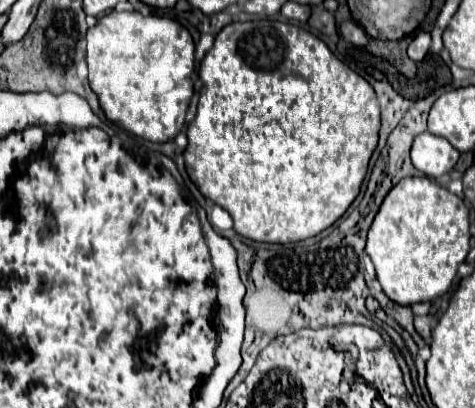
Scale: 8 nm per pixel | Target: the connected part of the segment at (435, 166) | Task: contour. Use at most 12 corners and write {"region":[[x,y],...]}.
{"region":[[423,132],[413,140],[411,162],[439,178],[459,152],[445,138]]}

